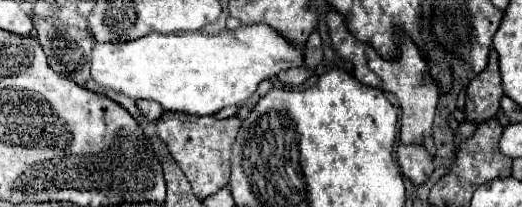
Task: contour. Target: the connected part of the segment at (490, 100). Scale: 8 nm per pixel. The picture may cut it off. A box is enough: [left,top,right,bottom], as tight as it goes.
[465,49,503,123]

